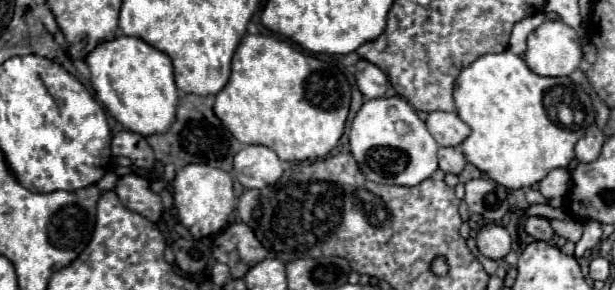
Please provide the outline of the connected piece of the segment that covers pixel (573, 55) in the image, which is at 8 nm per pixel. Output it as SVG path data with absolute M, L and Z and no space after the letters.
M546 21L528 37L526 65L544 77L564 77L578 69L582 45L578 33L564 21Z

